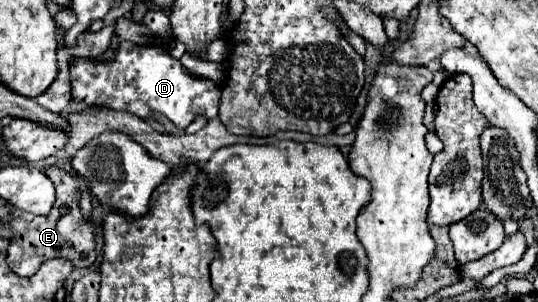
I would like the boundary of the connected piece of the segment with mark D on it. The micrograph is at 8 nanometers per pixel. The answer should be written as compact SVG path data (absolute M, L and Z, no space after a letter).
M120 40L120 48L114 54L114 60L100 62L78 58L70 66L70 78L74 106L70 106L66 112L80 112L82 102L86 102L88 106L110 106L140 118L160 112L168 116L176 128L186 128L196 116L216 118L220 110L220 86L212 80L190 76L180 60L170 56L168 46L162 40L154 40L150 46L134 46Z

